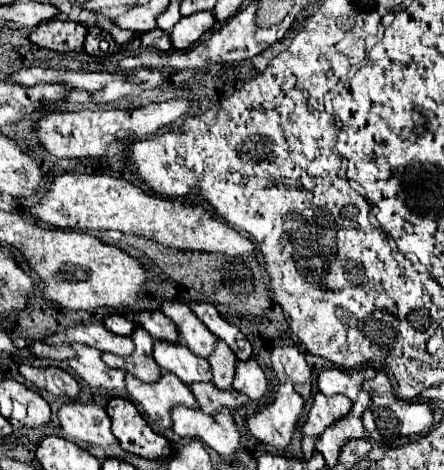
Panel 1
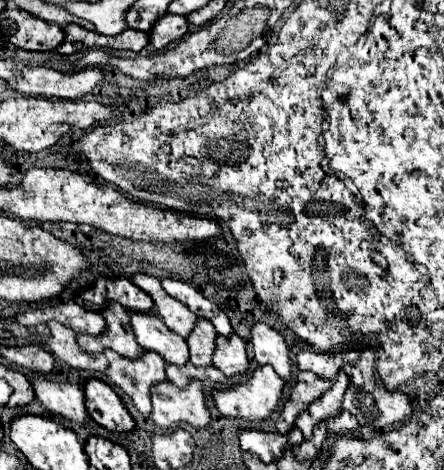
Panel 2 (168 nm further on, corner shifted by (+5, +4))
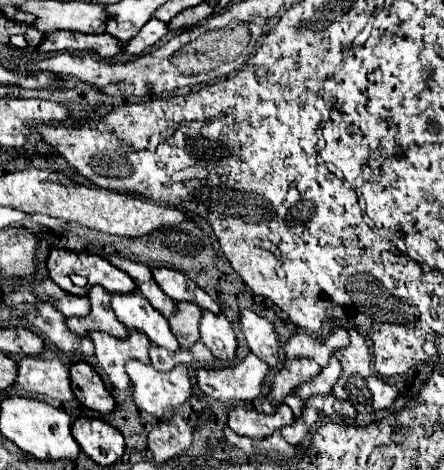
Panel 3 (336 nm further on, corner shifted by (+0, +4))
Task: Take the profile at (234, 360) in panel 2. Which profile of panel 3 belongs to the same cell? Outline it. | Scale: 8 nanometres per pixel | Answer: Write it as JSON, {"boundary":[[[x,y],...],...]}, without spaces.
{"boundary":[[[203,310],[201,318],[201,340],[203,344],[215,354],[219,360],[233,360],[237,352],[237,336],[233,332],[233,326],[223,314],[213,314],[209,310]]]}

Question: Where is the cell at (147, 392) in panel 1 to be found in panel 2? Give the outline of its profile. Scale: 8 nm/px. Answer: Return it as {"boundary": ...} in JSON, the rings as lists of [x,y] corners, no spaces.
{"boundary":[[[104,350],[108,358],[108,376],[124,394],[128,394],[134,406],[142,412],[142,416],[150,416],[150,386],[156,382],[164,382],[164,360],[156,356],[156,352],[144,352],[140,358],[124,358],[116,352]]]}

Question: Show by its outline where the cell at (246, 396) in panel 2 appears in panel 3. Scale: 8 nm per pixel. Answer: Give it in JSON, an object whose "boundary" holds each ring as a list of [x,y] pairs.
{"boundary":[[[249,354],[235,366],[199,368],[197,384],[205,396],[215,398],[219,402],[251,404],[261,396],[267,376],[269,376],[269,366],[257,356]]]}

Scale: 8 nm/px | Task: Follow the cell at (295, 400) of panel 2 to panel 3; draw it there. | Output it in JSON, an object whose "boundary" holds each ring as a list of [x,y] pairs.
{"boundary":[[[289,358],[283,366],[281,372],[275,374],[273,378],[273,388],[269,396],[263,400],[263,412],[265,414],[275,414],[277,404],[283,404],[285,396],[293,394],[297,386],[303,382],[315,378],[321,372],[321,368],[315,364],[315,360],[309,358]]]}

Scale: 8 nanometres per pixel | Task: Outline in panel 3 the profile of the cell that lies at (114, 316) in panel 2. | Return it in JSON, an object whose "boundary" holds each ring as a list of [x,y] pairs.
{"boundary":[[[93,288],[89,290],[89,302],[91,302],[91,314],[85,318],[69,318],[67,326],[77,336],[89,336],[89,332],[105,332],[113,338],[125,340],[129,338],[129,330],[125,324],[121,324],[111,308],[111,294],[105,292],[105,288]]]}

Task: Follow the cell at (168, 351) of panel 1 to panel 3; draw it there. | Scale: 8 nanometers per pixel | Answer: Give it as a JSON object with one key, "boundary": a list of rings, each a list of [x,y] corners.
{"boundary":[[[111,294],[111,306],[117,318],[129,330],[147,334],[153,344],[171,352],[177,352],[181,348],[177,338],[169,330],[169,322],[163,316],[157,316],[157,312],[149,308],[149,300],[145,300],[141,294]]]}

